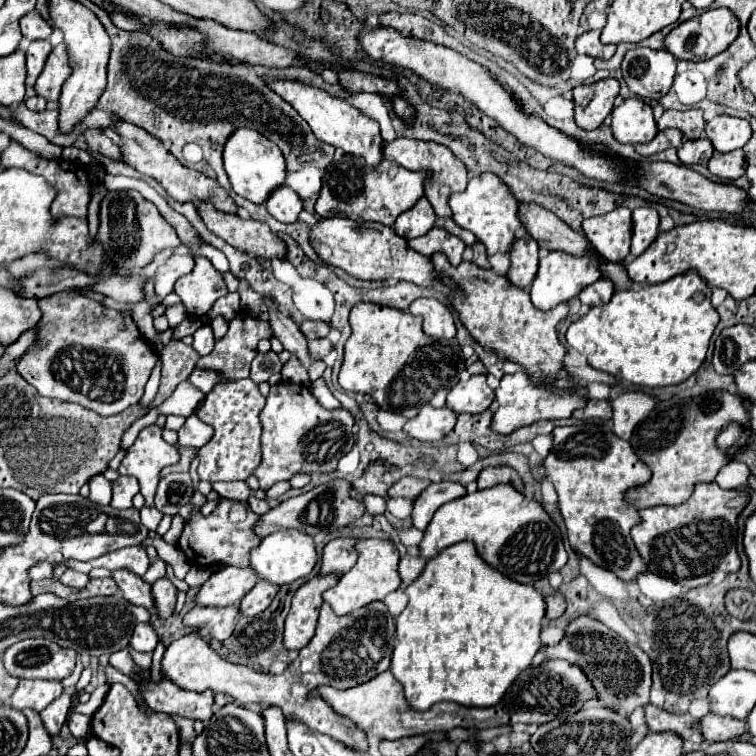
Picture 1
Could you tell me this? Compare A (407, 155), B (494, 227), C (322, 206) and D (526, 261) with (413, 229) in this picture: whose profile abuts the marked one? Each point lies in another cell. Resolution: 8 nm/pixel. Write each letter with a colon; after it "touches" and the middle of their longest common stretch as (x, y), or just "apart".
A: touches (431, 206)
B: apart
C: touches (406, 209)
D: apart

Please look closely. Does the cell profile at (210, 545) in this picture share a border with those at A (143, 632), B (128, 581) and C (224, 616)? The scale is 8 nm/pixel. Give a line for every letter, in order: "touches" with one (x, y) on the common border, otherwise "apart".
A: apart
B: apart
C: apart

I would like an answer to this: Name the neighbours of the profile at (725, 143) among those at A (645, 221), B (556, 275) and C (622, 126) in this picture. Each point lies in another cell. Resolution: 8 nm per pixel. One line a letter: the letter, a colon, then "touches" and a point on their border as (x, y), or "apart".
A: apart
B: apart
C: apart

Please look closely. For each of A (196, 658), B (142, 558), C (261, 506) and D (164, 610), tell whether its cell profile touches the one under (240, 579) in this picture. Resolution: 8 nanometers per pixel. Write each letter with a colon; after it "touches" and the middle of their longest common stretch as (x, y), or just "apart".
A: apart
B: apart
C: apart
D: apart

